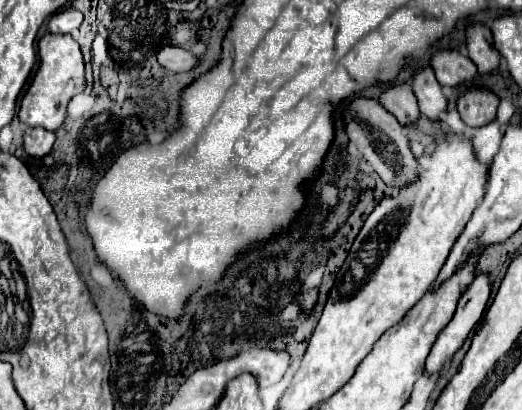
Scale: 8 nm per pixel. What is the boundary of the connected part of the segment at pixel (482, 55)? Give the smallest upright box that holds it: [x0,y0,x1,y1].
[466,24,500,74]

